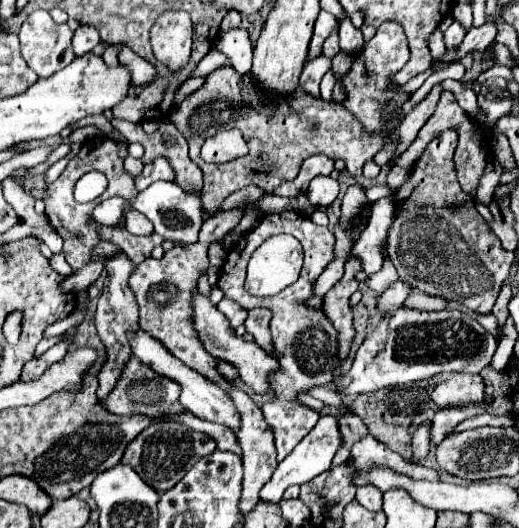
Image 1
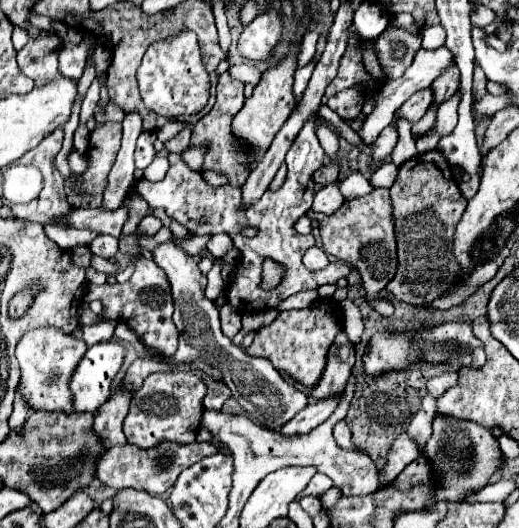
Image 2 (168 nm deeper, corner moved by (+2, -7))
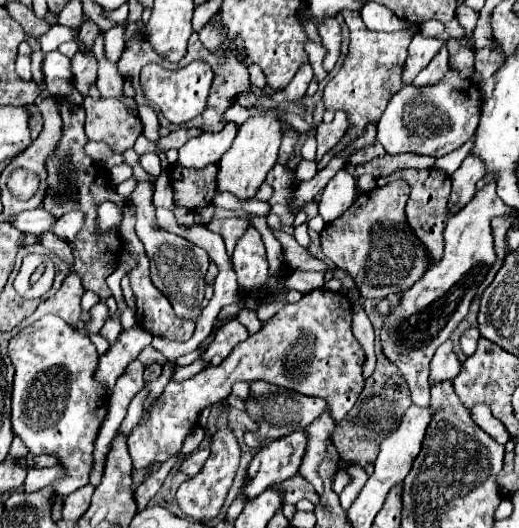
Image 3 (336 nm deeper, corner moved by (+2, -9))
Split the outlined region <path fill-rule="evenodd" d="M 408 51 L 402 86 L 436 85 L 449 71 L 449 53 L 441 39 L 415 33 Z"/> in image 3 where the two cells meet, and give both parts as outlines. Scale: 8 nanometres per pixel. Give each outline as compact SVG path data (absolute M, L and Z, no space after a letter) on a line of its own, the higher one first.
M420 32L415 33L409 45L409 56L406 60L405 72L402 75L402 86L412 84L415 76L431 62L431 59L437 55L438 50L444 45L445 43L441 39L425 37Z
M444 45L438 50L437 55L431 59L431 62L415 76L412 84L417 87L436 85L440 79L444 78L447 71L449 71L449 53L447 47Z

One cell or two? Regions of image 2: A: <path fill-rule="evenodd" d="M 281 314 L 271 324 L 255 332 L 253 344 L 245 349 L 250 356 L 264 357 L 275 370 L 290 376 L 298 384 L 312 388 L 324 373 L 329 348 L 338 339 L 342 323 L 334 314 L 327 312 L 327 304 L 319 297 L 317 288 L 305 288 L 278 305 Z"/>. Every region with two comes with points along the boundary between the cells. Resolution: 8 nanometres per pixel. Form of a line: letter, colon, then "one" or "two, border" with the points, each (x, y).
A: two, border (320, 298), (306, 307), (293, 307), (280, 311)

